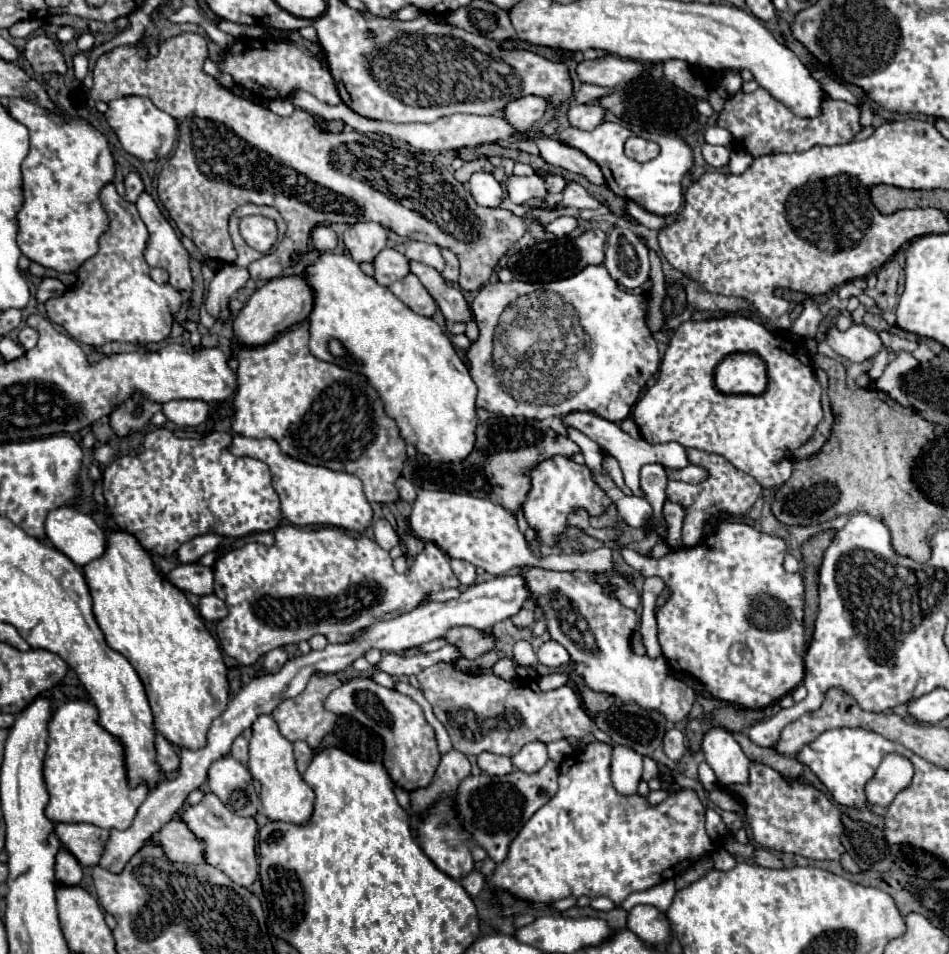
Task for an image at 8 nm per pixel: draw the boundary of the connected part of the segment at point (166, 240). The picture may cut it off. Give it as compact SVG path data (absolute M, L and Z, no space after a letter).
M142 192L138 202L136 202L138 214L142 218L142 222L148 228L148 242L146 242L146 250L144 250L144 258L148 262L150 268L158 266L168 270L170 274L170 284L180 290L180 292L190 292L192 290L192 274L190 274L190 254L186 252L186 248L182 246L180 238L176 236L176 230L172 228L172 224L164 218L164 214L160 212L158 204L152 200L152 196L148 192Z

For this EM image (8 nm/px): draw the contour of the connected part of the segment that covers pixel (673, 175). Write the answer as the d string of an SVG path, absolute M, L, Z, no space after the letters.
M604 122L602 126L598 126L592 132L584 132L584 130L570 126L570 128L566 128L558 134L558 140L566 146L572 146L572 148L582 151L588 158L592 158L600 166L608 188L616 196L628 198L628 200L636 202L638 206L642 206L644 210L648 210L652 214L670 216L682 206L682 200L684 200L682 178L694 166L692 148L682 138L654 134L654 136L648 136L648 138L652 138L660 146L660 154L656 158L648 160L648 162L636 162L636 160L632 160L624 154L624 142L633 135L636 134L626 130L620 123Z

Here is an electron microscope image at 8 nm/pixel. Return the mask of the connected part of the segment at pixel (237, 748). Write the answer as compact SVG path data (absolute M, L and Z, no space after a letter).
M244 730L244 732L234 740L232 750L230 750L230 754L232 754L238 762L242 762L244 766L248 764L248 742L250 742L250 736L252 736L252 730Z

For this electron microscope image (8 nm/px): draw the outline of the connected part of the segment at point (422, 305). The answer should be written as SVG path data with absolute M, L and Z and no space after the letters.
M408 274L406 278L394 282L390 286L390 290L410 308L414 310L416 314L420 316L434 316L436 312L436 302L434 298L428 294L428 290L422 286L422 282L414 276L414 274Z

